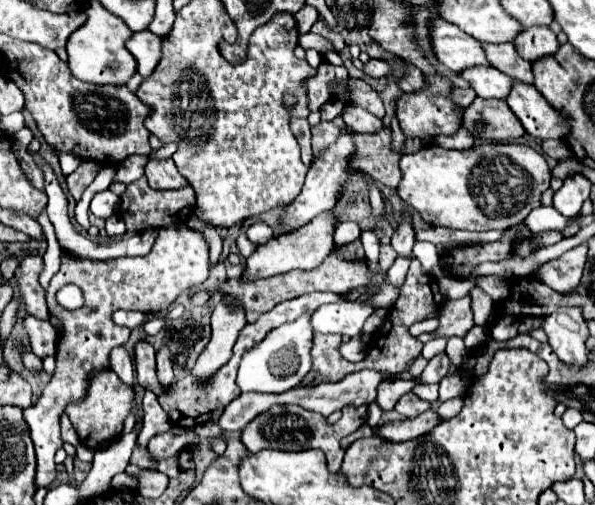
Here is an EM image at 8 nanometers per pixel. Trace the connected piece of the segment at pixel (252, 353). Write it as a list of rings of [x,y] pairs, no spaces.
[[[305,312],[295,322],[271,330],[257,346],[253,346],[243,354],[237,370],[237,386],[241,388],[241,392],[267,392],[267,394],[283,394],[299,386],[313,366],[311,346],[313,346],[311,312]]]

